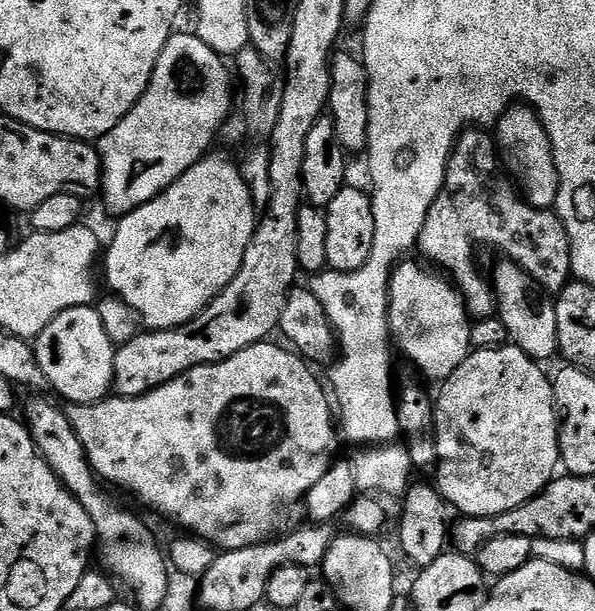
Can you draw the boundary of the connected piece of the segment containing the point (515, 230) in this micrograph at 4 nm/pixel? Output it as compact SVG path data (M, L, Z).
M474 126L457 137L445 167L445 181L435 202L431 202L427 210L427 220L423 222L423 230L417 239L419 252L429 256L428 263L444 273L461 295L470 321L486 320L495 312L493 285L473 261L473 240L481 244L491 239L492 228L509 228L508 259L537 281L546 293L560 292L570 283L573 270L565 223L556 211L532 208L521 199L516 187L499 167L494 137L485 132L488 131Z

